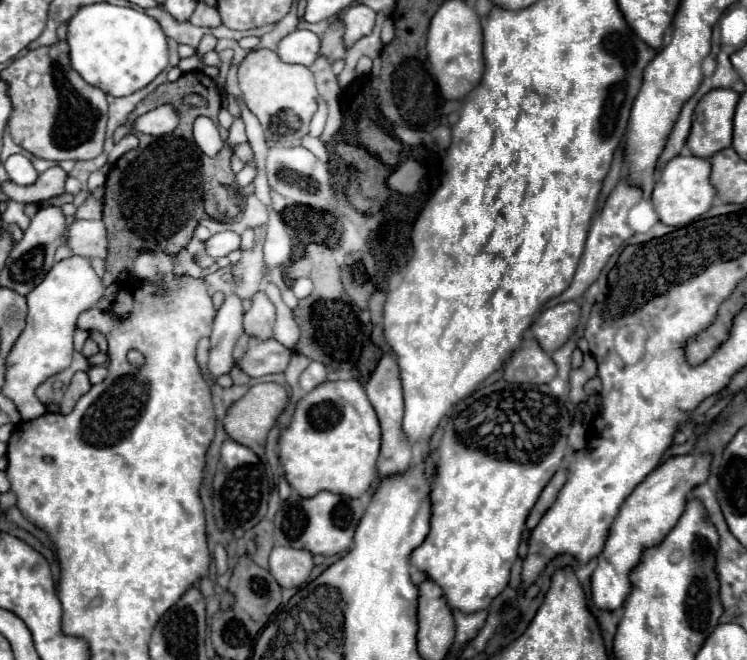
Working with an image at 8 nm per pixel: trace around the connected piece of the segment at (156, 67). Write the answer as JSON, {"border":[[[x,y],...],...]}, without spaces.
{"border":[[[90,4],[68,22],[72,68],[92,86],[112,96],[130,96],[148,86],[168,66],[168,42],[160,24],[142,10],[114,4]]]}

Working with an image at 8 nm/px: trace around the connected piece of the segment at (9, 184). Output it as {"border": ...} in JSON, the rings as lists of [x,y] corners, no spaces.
{"border":[[[52,166],[50,170],[42,172],[38,176],[38,180],[30,186],[20,186],[12,180],[6,180],[2,184],[2,192],[14,202],[40,204],[44,200],[60,196],[64,192],[64,180],[66,180],[66,172],[60,166]]]}

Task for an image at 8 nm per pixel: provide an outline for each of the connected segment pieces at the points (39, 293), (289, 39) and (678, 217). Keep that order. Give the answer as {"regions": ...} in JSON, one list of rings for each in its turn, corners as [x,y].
{"regions":[[[[70,256],[52,266],[46,278],[27,296],[28,318],[26,330],[20,334],[10,352],[10,366],[6,372],[6,396],[14,400],[22,420],[34,420],[46,412],[46,406],[36,398],[34,390],[50,376],[64,372],[72,360],[72,336],[78,316],[90,310],[98,300],[116,300],[118,284],[104,286],[92,264],[84,256]]],[[[294,30],[292,34],[284,36],[276,48],[276,54],[286,64],[302,64],[310,66],[318,56],[320,40],[310,30]]],[[[694,154],[672,158],[662,168],[652,192],[652,204],[660,216],[660,222],[668,226],[688,226],[690,222],[706,214],[716,198],[716,188],[710,182],[710,174],[712,174],[712,164],[706,158],[698,158]]]]}

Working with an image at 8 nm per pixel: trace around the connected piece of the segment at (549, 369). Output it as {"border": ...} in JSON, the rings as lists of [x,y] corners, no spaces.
{"border":[[[524,340],[510,356],[510,362],[504,368],[504,378],[508,382],[534,382],[548,384],[558,374],[554,360],[532,340]]]}

